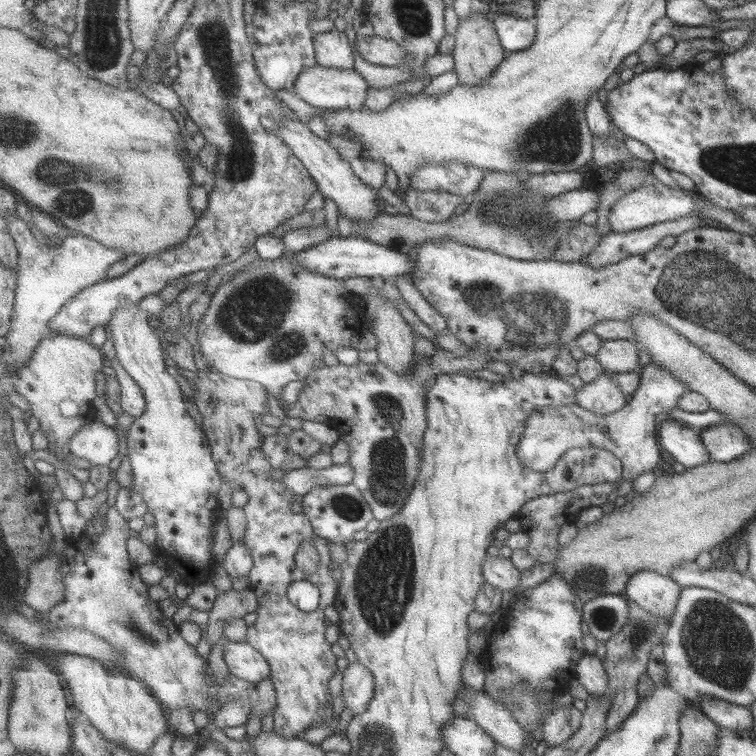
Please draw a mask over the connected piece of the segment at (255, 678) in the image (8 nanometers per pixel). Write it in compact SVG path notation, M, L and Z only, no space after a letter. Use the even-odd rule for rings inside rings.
M247 641L227 642L225 656L232 676L243 678L255 685L272 676L270 662Z

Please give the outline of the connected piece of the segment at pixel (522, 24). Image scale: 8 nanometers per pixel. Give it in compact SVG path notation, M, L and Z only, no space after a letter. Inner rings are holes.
M500 14L498 17L494 15L494 23L497 26L502 45L506 48L508 53L529 48L533 46L533 43L537 40L538 25L534 20L510 16L509 14Z

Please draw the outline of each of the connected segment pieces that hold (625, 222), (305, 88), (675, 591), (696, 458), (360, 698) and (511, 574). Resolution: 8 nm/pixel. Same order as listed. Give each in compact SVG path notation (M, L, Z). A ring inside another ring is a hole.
M633 157L631 159L631 167L639 168L645 173L643 183L639 187L624 194L609 210L608 222L612 232L627 232L631 230L641 230L649 226L658 224L659 222L675 221L686 216L700 216L699 202L695 202L691 195L685 193L683 189L677 187L671 188L663 185L650 172L649 167L645 165L645 161Z
M317 64L301 72L294 94L319 110L361 110L366 105L368 89L367 79L356 69L327 68Z
M643 569L628 578L622 595L628 601L635 602L637 608L669 621L675 611L680 590L680 586L668 576Z
M668 419L661 423L659 435L660 448L665 449L674 460L686 469L703 465L710 460L707 448L701 442L700 432L691 430L685 424Z
M351 662L347 670L343 671L343 690L345 708L351 711L352 716L364 714L371 702L375 699L376 678L367 665Z
M489 557L484 564L484 575L488 583L501 590L515 592L521 582L522 570L515 566L510 557Z

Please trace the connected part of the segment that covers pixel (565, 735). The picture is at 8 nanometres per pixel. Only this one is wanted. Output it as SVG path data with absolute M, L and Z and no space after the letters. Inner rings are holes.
M573 706L559 708L557 713L550 714L544 718L542 730L544 740L549 742L549 746L557 746L567 741L580 728L582 713Z

